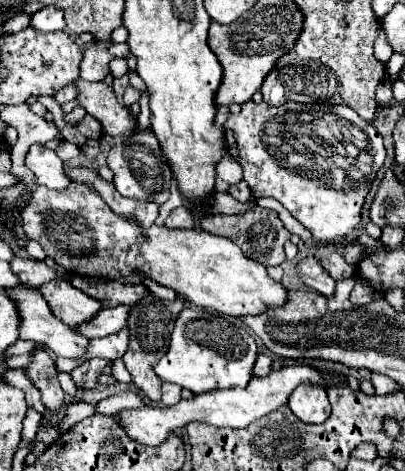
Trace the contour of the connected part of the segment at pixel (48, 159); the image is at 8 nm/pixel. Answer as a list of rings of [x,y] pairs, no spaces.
[[[35,143],[29,147],[25,153],[25,167],[35,175],[37,185],[45,185],[49,189],[65,189],[71,185],[63,173],[63,161],[45,145]]]

